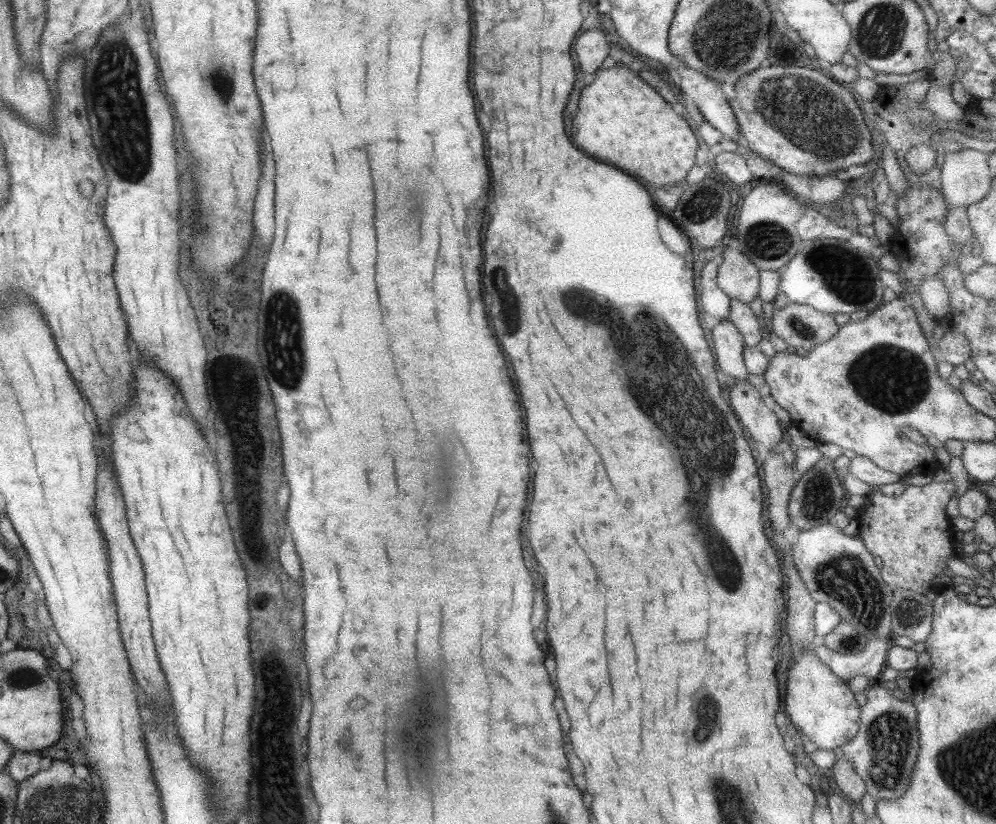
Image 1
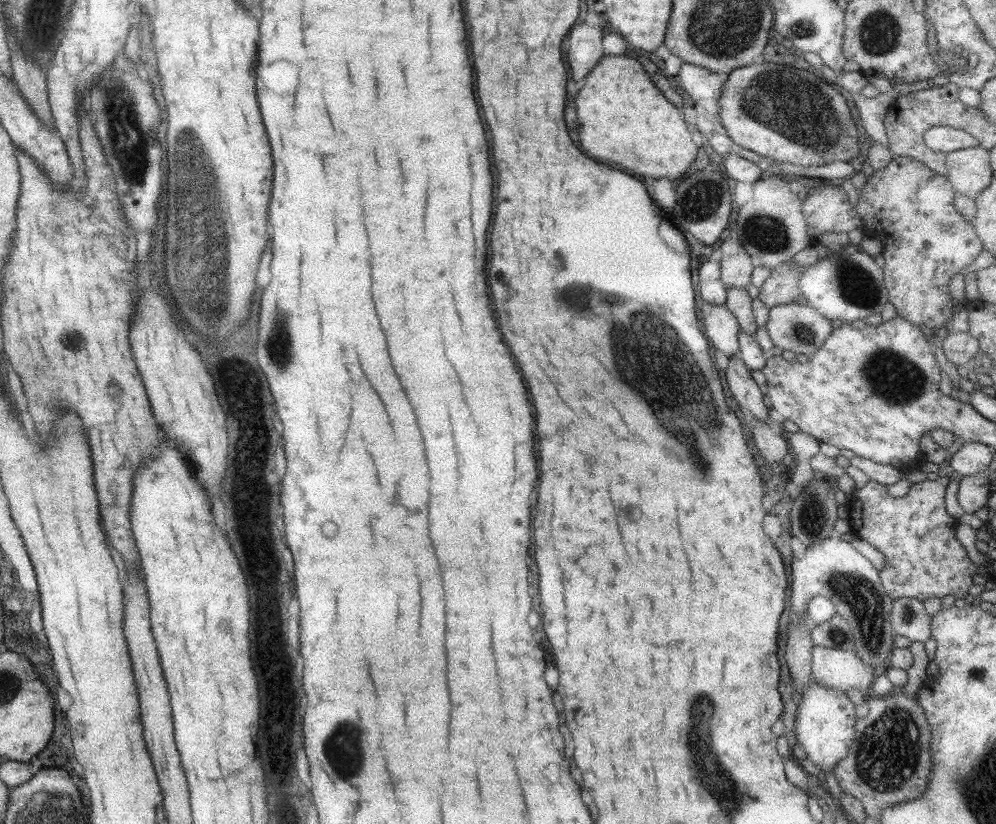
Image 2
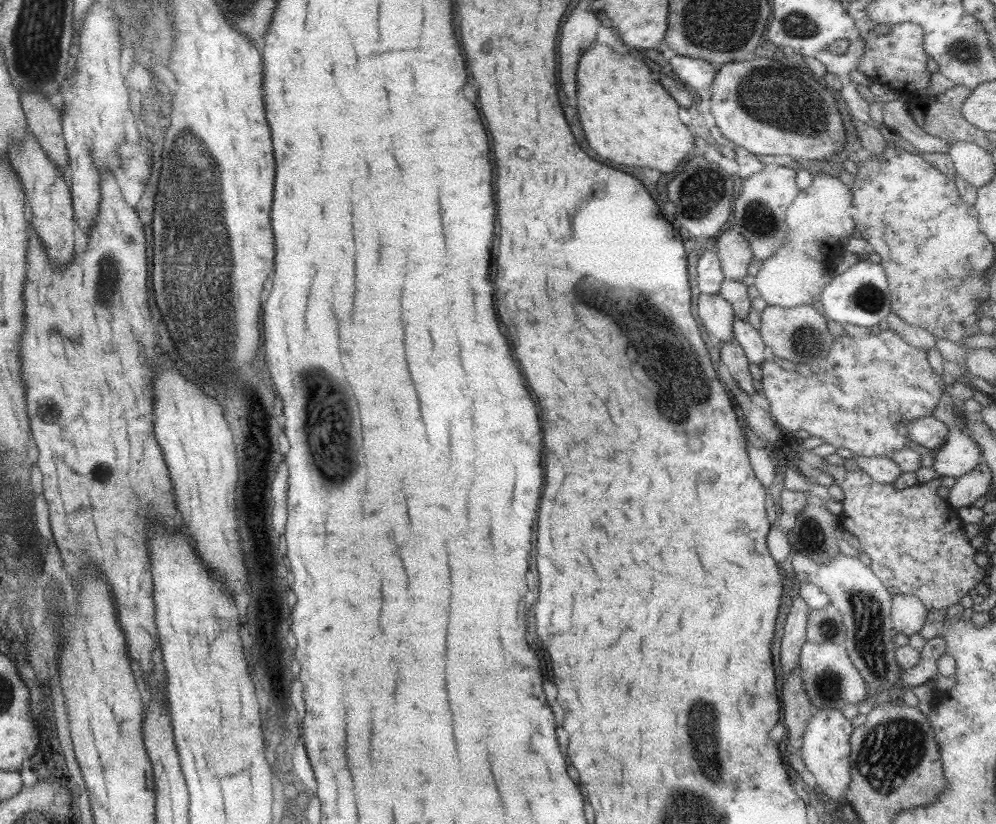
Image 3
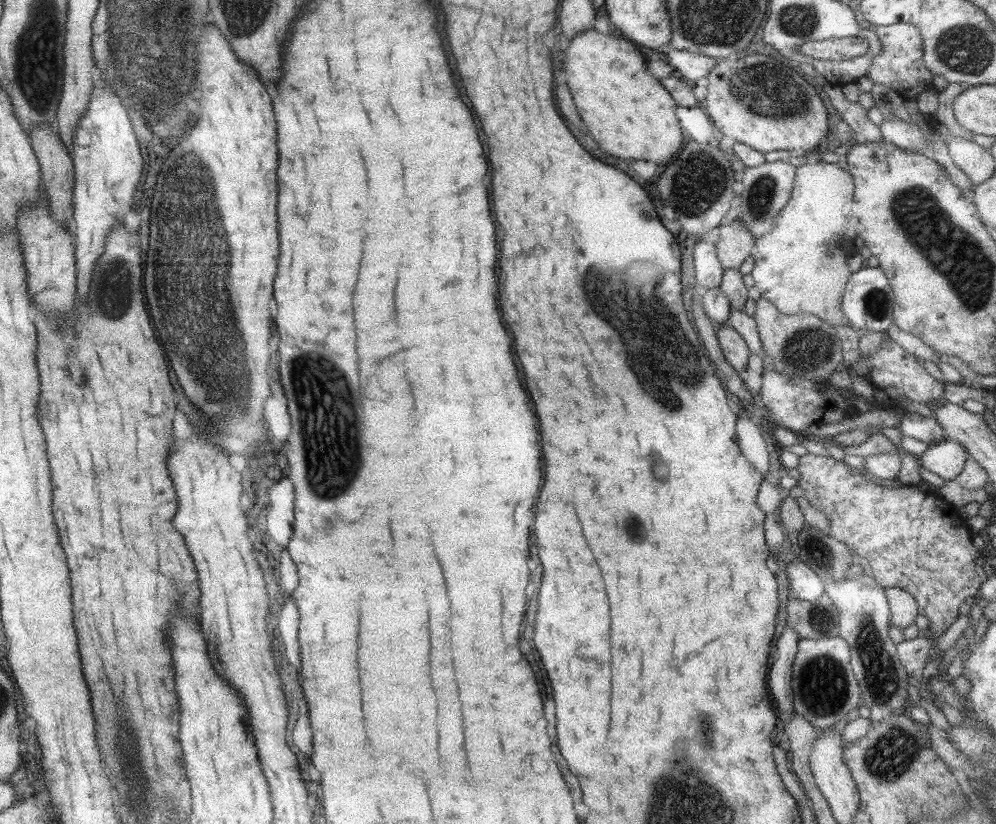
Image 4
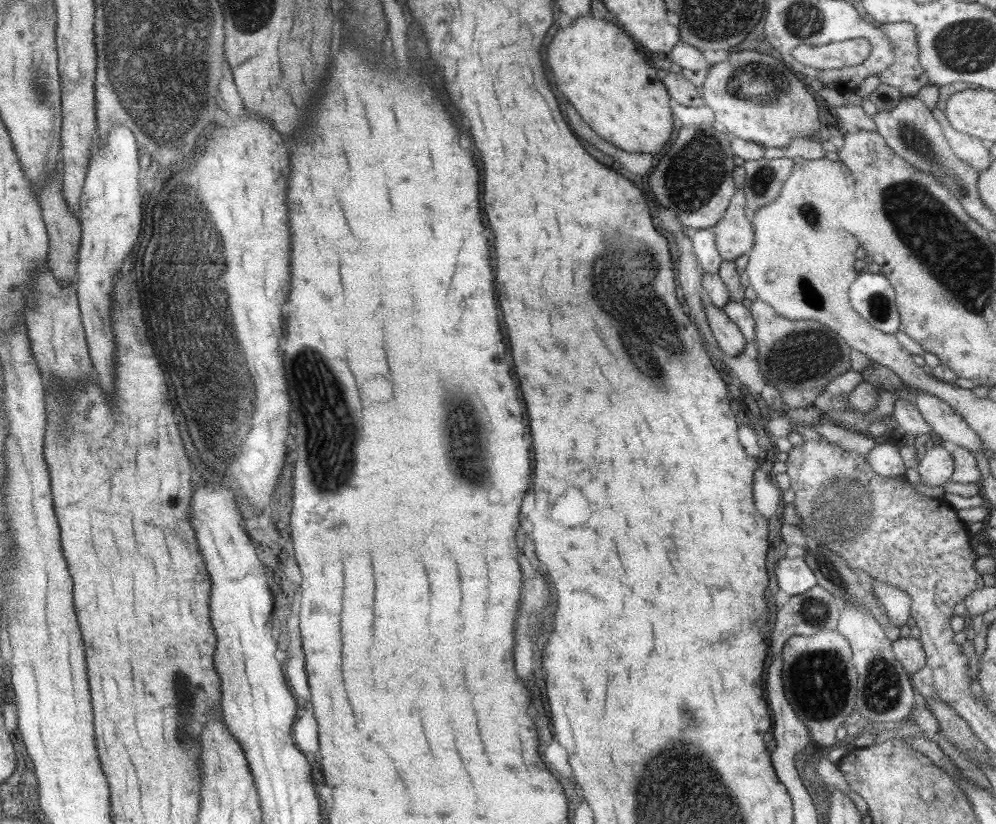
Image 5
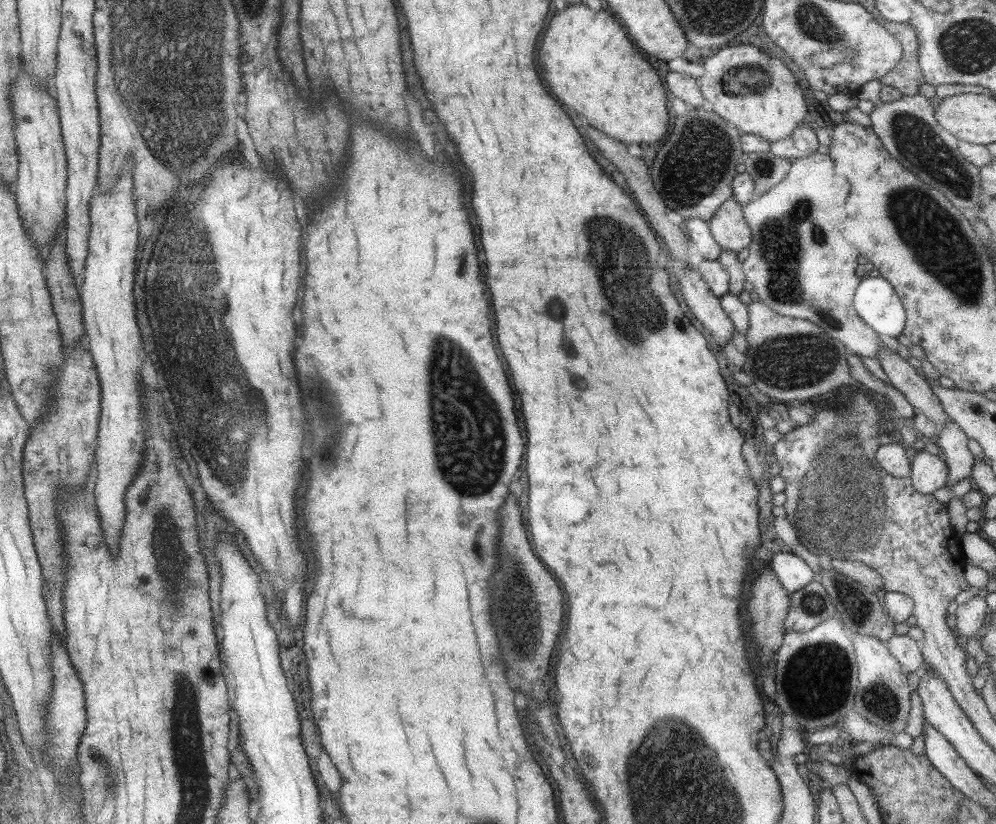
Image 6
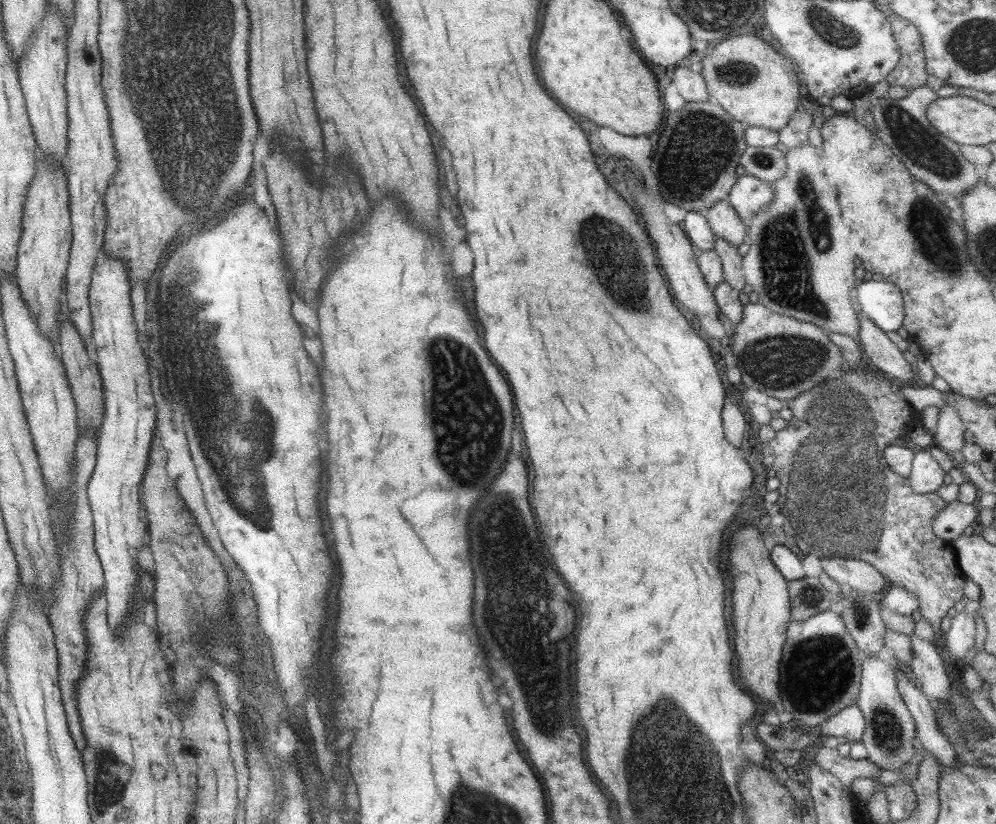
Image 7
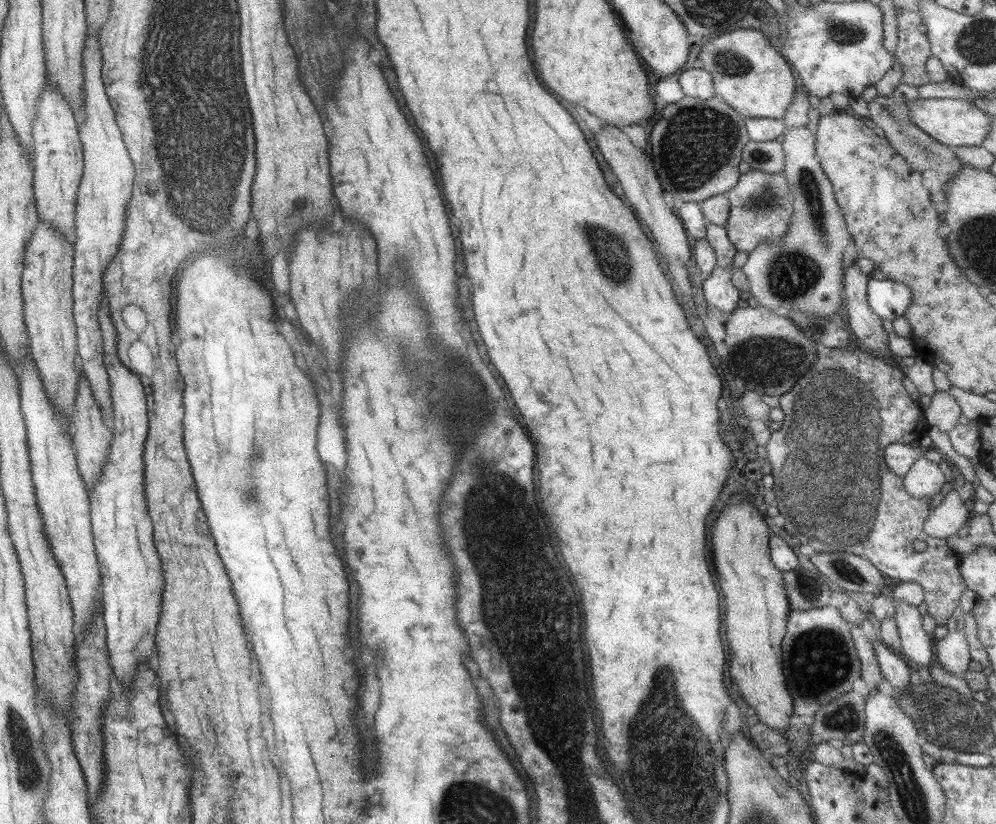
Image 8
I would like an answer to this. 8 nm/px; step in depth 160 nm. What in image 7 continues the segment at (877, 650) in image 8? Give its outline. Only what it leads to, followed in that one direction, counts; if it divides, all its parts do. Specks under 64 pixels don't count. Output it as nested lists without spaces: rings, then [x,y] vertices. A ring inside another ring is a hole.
[[[903,665],[895,666],[897,692],[913,717],[915,737],[919,739],[925,752],[931,753],[938,760],[941,768],[954,768],[955,765],[960,765],[956,760],[959,750],[955,749],[953,744],[940,731],[930,700],[922,690],[917,690],[915,686],[911,686],[911,681],[907,680],[902,669]]]

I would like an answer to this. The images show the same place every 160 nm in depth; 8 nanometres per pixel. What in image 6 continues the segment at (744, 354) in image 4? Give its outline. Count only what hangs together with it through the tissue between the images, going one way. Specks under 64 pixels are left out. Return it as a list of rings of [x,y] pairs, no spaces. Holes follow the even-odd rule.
[[[683,266],[678,283],[683,302],[693,316],[725,344],[731,338],[734,326],[720,305],[720,298],[709,290],[699,271],[691,266]]]

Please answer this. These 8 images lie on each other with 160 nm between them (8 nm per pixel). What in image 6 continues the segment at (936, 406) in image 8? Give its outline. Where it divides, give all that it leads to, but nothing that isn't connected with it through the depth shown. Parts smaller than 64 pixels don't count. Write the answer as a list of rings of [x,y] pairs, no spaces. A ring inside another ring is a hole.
[[[947,419],[947,424],[939,430],[936,446],[944,456],[949,475],[947,486],[952,486],[961,479],[969,479],[973,468],[974,457],[967,449],[968,438],[953,420]]]

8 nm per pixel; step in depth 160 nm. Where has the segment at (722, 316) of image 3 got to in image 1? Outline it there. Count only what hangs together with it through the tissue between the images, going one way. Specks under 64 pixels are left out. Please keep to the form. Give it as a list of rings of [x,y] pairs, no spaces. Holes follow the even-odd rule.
[[[728,318],[717,321],[711,329],[711,340],[716,366],[721,373],[728,374],[734,380],[747,381],[748,372],[742,357],[745,344],[735,325]]]

